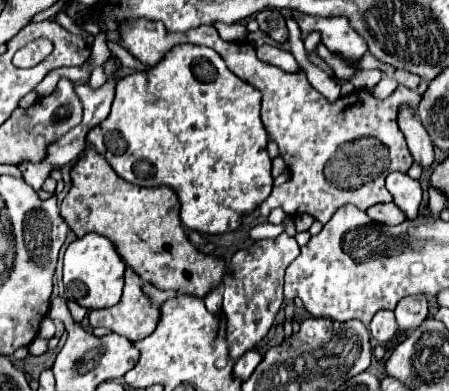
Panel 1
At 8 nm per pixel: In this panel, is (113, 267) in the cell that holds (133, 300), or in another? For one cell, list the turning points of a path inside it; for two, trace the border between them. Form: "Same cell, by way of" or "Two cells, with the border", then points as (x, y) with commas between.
Two cells, with the border (89, 311), (107, 309), (120, 302), (124, 286), (124, 273), (127, 268)

